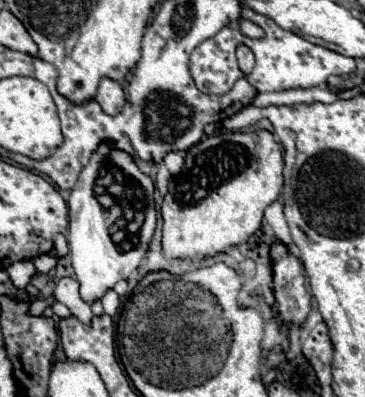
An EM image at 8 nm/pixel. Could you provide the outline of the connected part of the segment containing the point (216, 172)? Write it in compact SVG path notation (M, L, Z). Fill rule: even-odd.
M268 131L252 133L214 133L204 137L192 149L186 151L184 169L180 175L170 179L170 189L162 203L162 251L166 259L204 259L224 253L230 247L236 247L260 227L264 209L274 203L282 189L282 149L276 143L276 137Z

